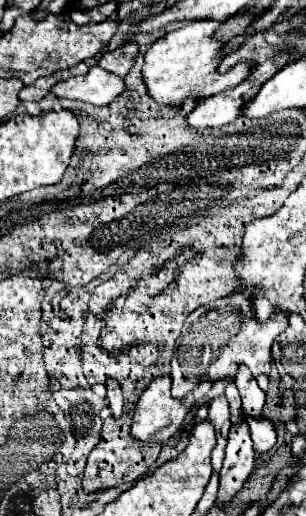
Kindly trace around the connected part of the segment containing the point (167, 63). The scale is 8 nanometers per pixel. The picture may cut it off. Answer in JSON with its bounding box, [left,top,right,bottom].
[141,21,249,105]

